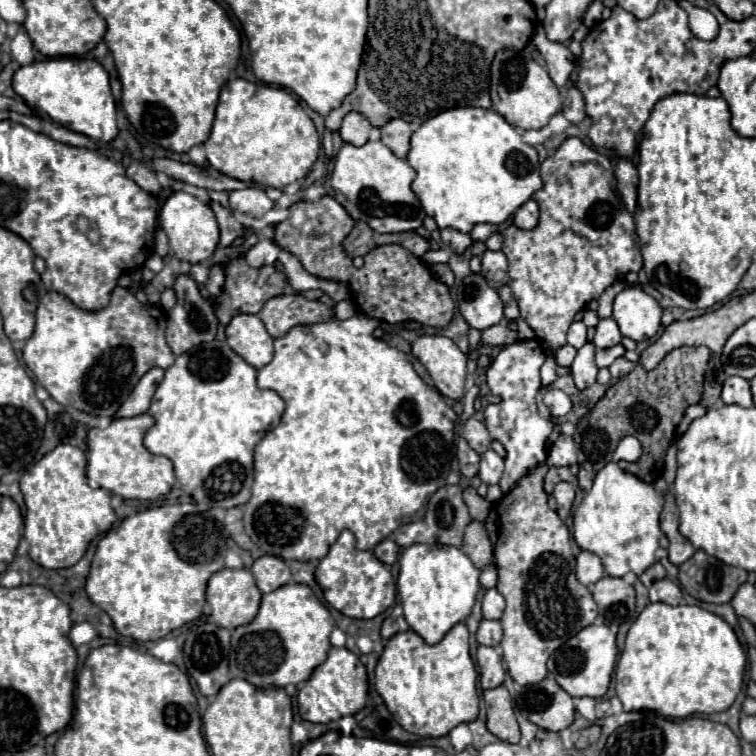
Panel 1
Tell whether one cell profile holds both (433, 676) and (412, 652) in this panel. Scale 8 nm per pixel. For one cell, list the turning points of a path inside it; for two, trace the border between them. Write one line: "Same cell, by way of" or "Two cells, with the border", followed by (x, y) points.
Same cell, by way of (425, 662)

